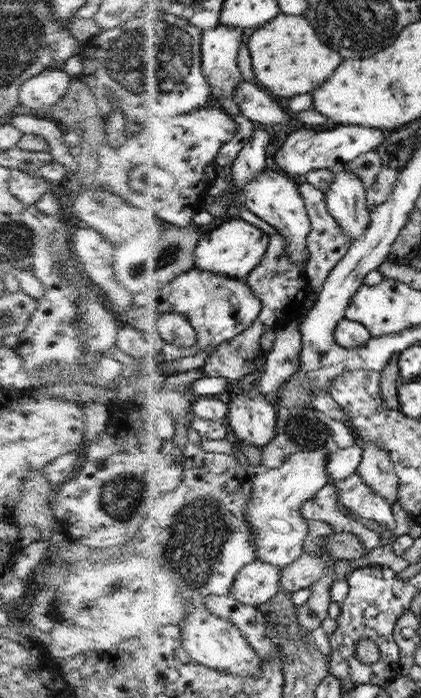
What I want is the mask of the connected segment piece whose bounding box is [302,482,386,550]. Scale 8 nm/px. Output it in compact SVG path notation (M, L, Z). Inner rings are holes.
M334 482L324 486L316 496L312 496L304 507L302 514L306 519L324 520L332 524L336 532L350 532L358 535L369 550L376 549L386 544L380 533L370 530L358 519L346 516L342 512L344 502L340 500L340 488Z

